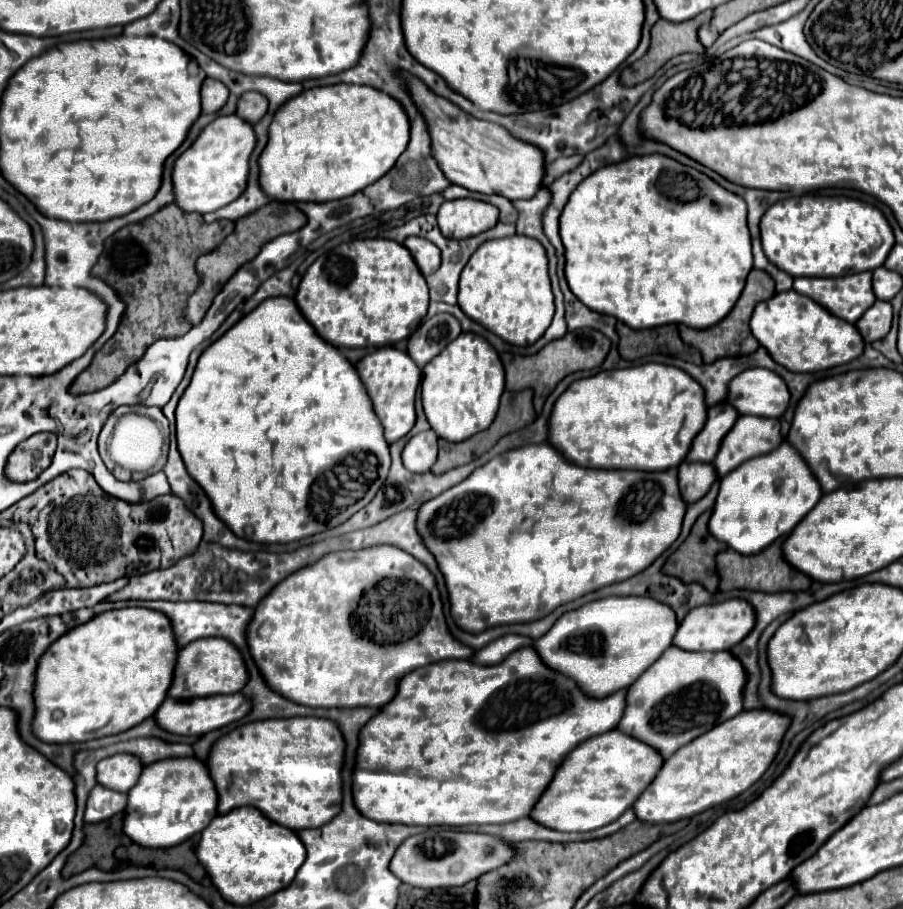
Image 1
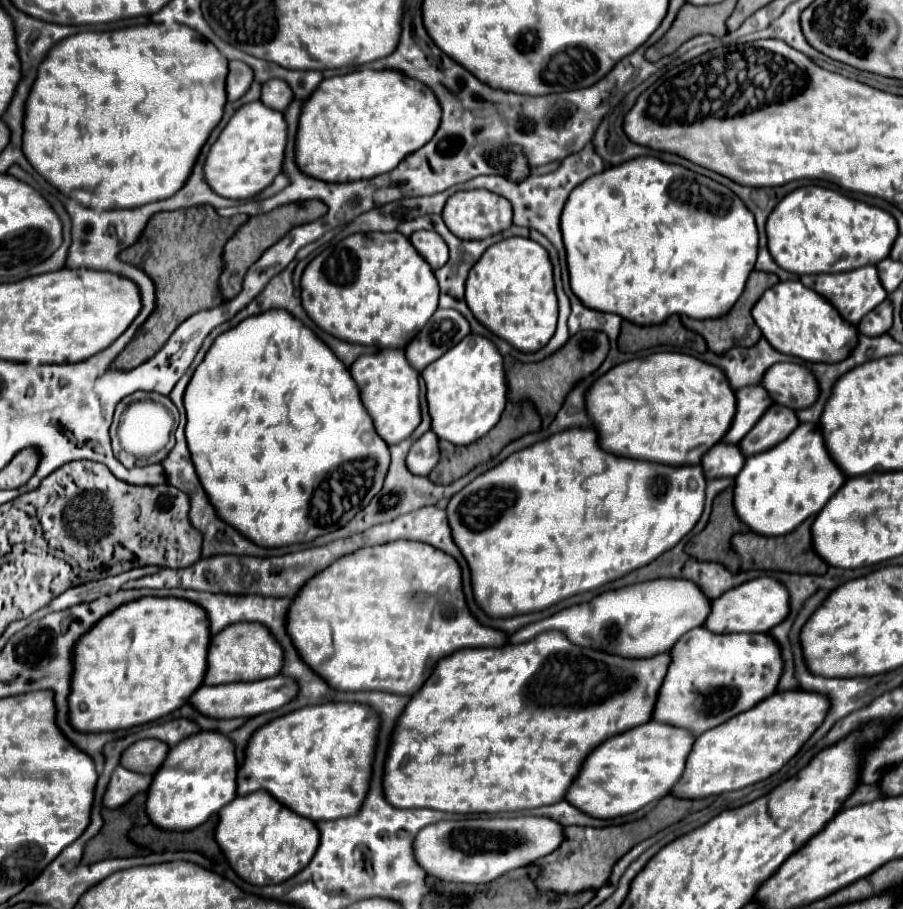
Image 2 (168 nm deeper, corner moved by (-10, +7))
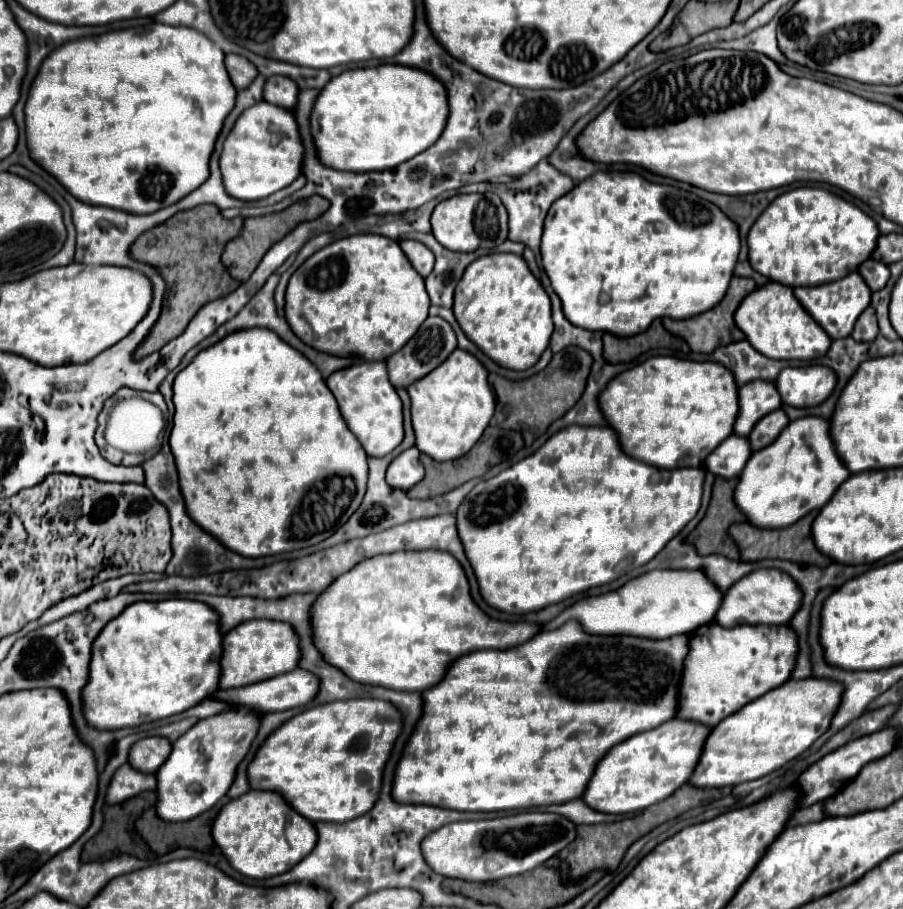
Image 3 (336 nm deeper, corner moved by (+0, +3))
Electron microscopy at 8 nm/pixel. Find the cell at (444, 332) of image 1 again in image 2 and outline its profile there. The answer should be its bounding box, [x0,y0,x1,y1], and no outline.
[405,309,469,371]

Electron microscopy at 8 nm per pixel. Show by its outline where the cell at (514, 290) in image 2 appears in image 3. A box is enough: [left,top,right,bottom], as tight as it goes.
[453,253,553,371]

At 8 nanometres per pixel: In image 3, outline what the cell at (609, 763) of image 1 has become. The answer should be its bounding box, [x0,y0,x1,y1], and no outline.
[583,717,709,813]

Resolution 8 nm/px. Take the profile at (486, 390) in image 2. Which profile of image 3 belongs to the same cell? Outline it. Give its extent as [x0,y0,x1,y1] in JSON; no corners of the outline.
[409,349,495,461]

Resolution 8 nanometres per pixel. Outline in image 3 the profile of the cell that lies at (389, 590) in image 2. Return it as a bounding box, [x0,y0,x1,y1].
[311,551,541,691]

